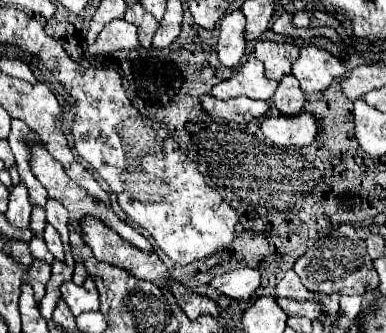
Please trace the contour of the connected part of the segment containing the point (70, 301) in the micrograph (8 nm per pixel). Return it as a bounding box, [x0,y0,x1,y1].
[61,277,99,317]

